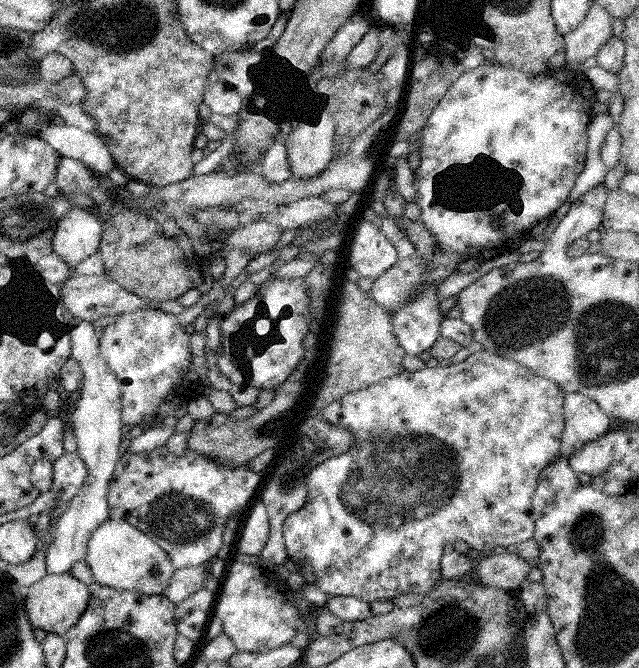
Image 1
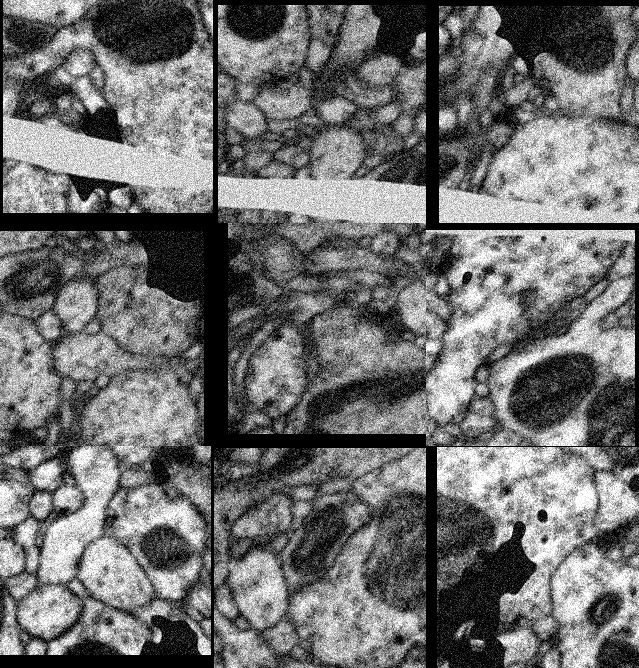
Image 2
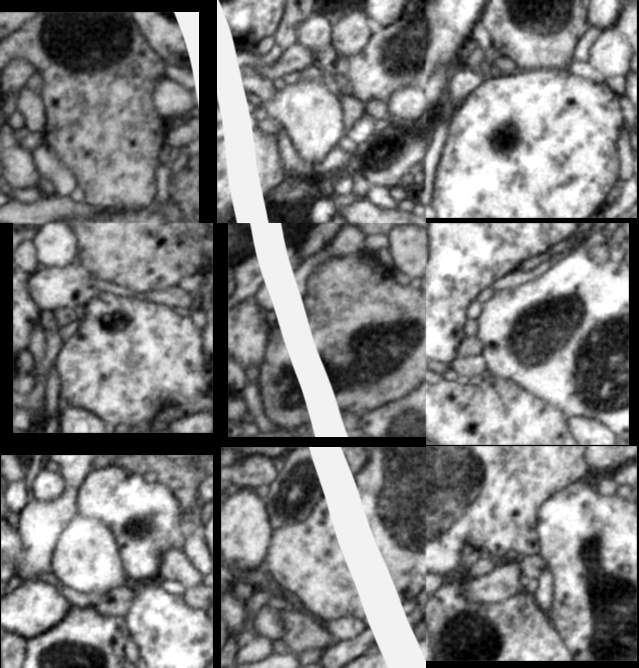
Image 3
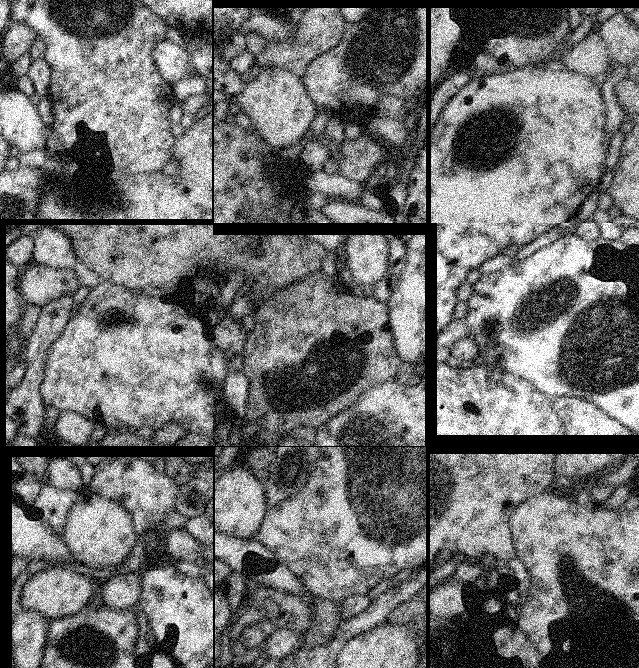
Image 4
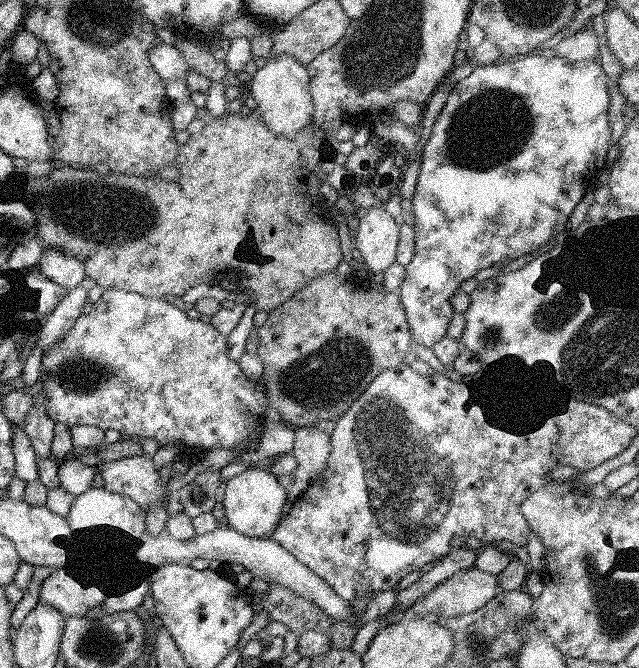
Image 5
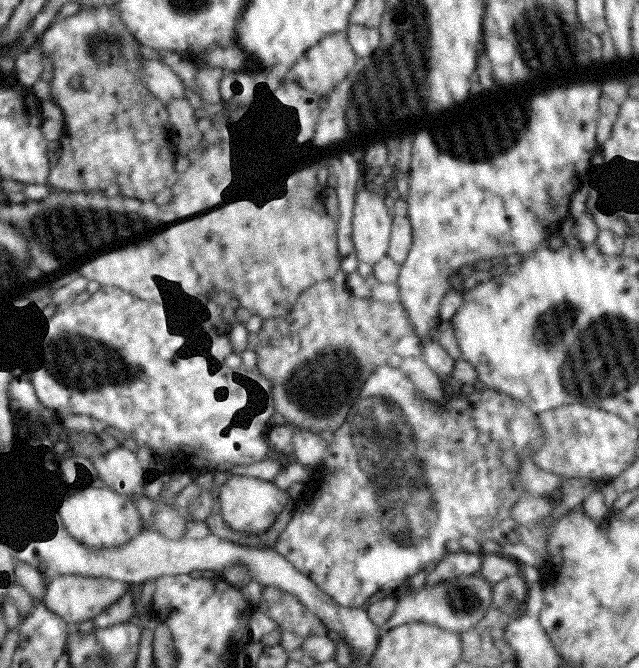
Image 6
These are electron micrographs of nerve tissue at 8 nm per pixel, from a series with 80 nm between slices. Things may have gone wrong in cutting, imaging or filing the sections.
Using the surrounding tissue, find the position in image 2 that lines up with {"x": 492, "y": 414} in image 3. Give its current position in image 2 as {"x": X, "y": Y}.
{"x": 512, "y": 469}

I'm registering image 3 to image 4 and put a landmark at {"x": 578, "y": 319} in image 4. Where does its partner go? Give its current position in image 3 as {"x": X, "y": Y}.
{"x": 586, "y": 338}

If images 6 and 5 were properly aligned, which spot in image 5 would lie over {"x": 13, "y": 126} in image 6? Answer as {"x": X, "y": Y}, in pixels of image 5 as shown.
{"x": 7, "y": 99}

